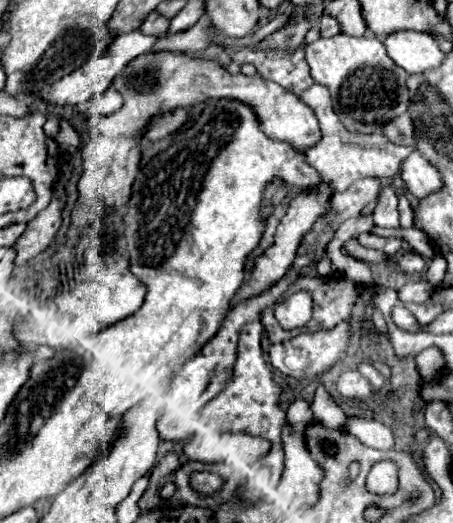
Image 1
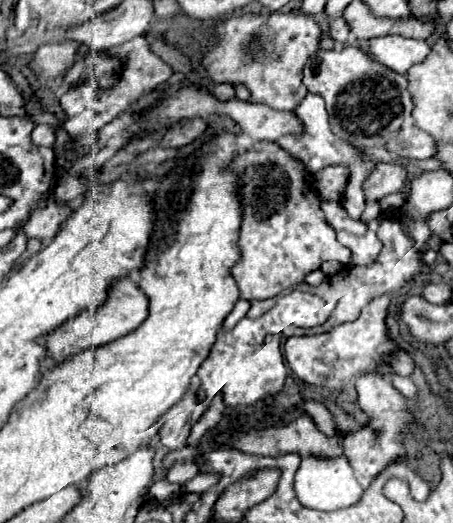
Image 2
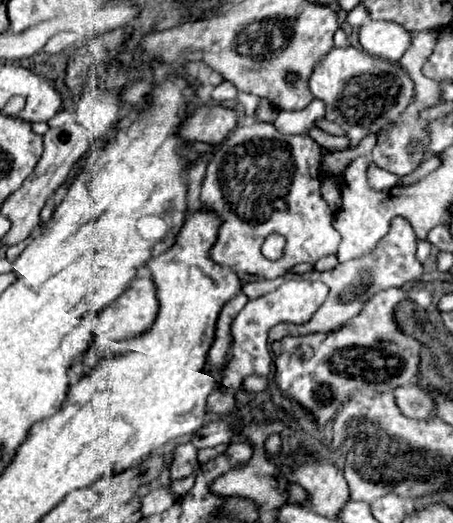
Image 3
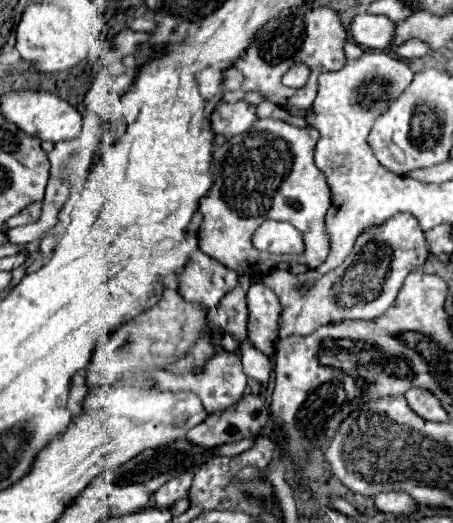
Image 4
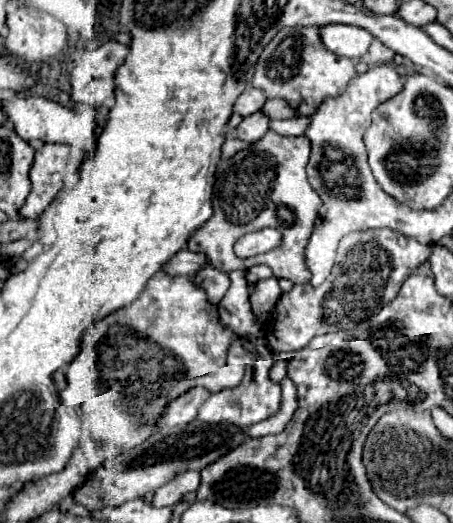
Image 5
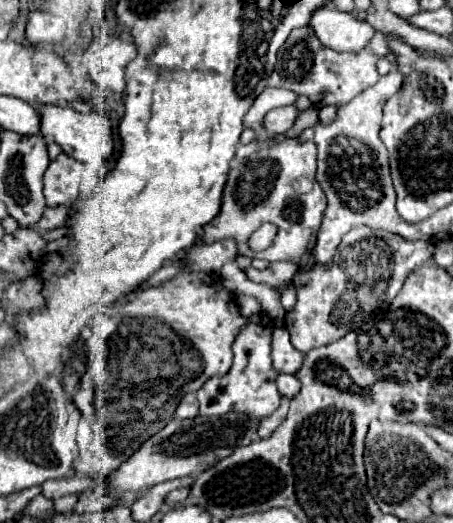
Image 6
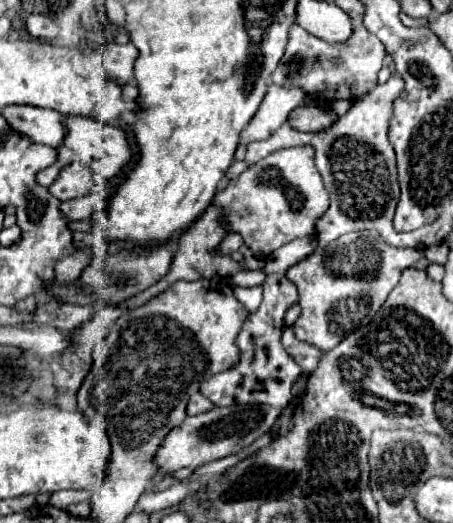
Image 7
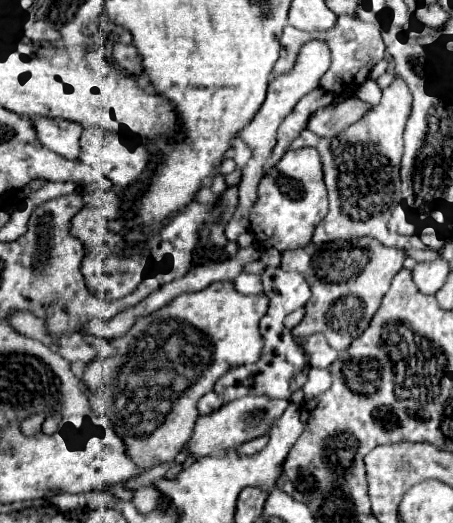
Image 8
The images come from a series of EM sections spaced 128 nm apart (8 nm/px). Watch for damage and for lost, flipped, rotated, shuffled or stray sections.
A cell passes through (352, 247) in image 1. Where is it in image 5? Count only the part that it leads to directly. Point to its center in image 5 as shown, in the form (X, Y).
(266, 185)

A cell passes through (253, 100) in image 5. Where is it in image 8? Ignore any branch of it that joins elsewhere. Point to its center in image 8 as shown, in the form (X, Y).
(284, 93)

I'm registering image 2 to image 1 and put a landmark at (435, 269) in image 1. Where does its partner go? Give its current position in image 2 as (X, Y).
(447, 266)

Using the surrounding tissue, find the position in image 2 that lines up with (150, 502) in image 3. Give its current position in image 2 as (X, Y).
(150, 492)

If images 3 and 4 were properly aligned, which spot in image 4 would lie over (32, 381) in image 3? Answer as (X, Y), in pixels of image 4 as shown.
(29, 387)

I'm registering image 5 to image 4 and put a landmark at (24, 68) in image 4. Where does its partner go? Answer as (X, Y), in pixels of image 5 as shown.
(9, 60)

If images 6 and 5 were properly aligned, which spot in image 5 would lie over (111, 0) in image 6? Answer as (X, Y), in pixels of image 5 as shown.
(101, 2)

